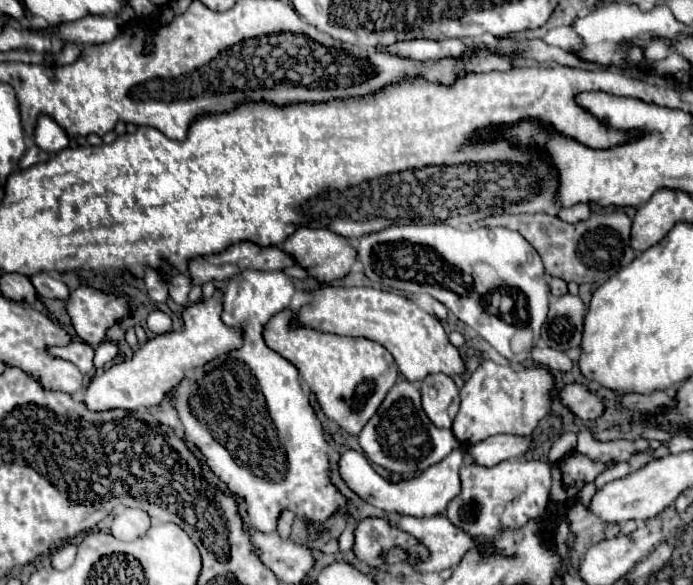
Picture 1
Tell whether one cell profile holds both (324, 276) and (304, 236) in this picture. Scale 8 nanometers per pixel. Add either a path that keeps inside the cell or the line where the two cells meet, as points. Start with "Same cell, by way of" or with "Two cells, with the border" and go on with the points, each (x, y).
Same cell, by way of (322, 255)

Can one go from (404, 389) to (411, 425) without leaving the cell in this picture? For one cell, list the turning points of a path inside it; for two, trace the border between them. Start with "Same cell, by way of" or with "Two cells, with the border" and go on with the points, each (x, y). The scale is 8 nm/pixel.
Same cell, by way of (417, 398), (414, 415)

